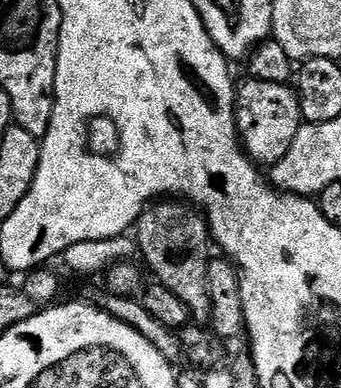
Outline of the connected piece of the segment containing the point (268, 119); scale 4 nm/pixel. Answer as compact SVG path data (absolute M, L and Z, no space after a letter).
M245 79L245 84L242 83L236 89L236 128L240 131L240 142L244 146L244 151L247 152L249 158L257 165L271 166L277 164L282 158L286 158L286 150L290 150L290 145L294 142L294 134L298 134L302 117L300 115L300 98L295 87L288 84L279 84L278 82L266 82L265 80Z

